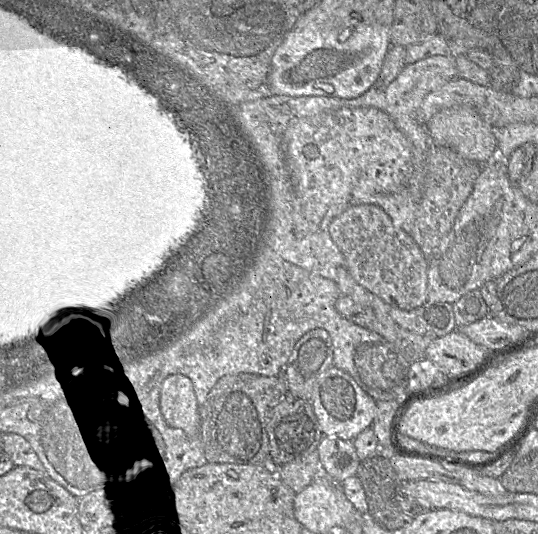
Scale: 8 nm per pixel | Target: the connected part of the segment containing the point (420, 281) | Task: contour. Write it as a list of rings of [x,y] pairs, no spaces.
[[[374,204],[351,206],[332,220],[329,233],[359,285],[403,310],[415,309],[427,301],[429,261],[412,235],[396,227],[382,208]]]

